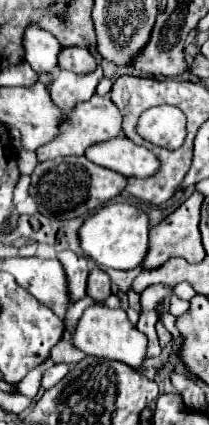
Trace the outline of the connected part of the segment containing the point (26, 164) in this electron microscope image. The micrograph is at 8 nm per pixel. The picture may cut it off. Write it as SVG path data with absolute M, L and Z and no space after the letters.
M21 151L17 156L17 165L22 175L31 175L38 163L35 152Z

